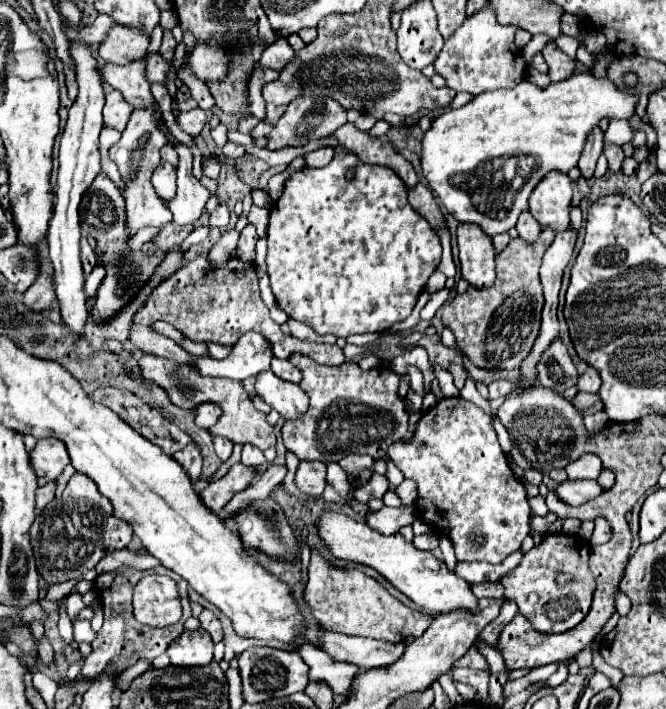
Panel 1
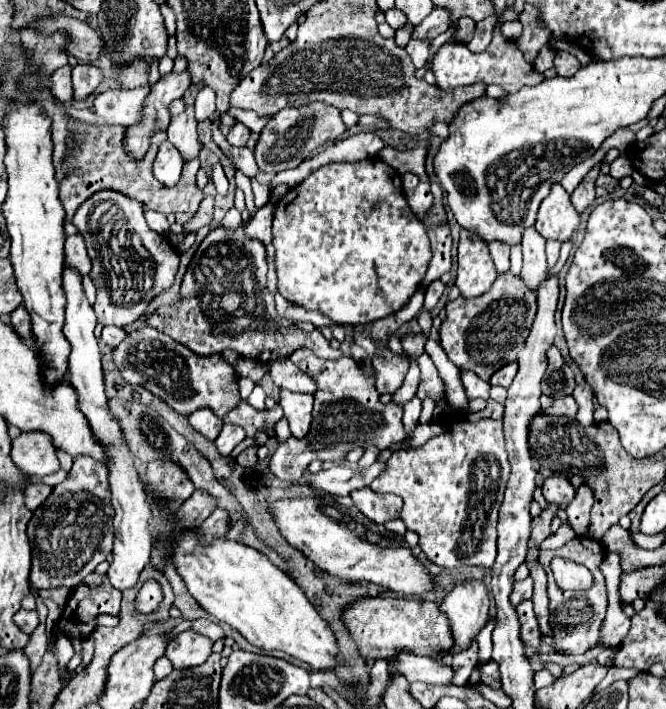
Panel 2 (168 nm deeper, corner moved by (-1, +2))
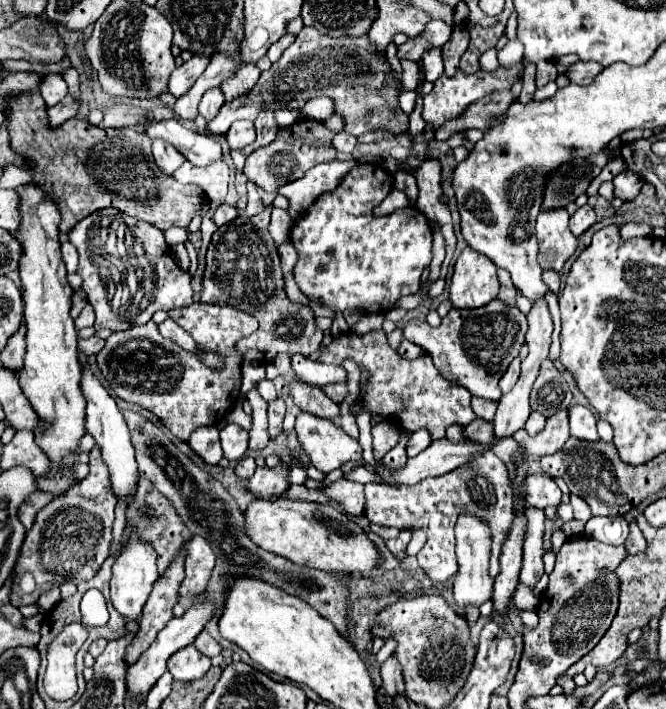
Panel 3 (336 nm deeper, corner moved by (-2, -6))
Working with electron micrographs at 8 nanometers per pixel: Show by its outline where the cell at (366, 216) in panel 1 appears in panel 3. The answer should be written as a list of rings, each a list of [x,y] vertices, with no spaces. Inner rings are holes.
[[[356,165],[344,175],[338,189],[320,195],[290,227],[288,239],[292,241],[298,261],[294,265],[294,279],[302,295],[328,307],[330,311],[356,309],[370,313],[388,313],[400,297],[412,295],[420,289],[420,277],[424,267],[432,261],[432,231],[428,219],[416,209],[396,209],[394,213],[376,219],[372,209],[392,191],[392,175],[380,165]]]

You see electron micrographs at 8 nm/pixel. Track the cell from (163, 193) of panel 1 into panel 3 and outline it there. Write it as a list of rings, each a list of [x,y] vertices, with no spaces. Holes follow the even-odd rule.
[[[156,139],[156,141],[152,143],[152,153],[154,153],[154,161],[156,161],[158,169],[160,169],[164,175],[168,175],[168,177],[172,177],[174,171],[176,171],[178,167],[182,167],[182,163],[186,161],[186,157],[182,157],[180,151],[176,151],[170,143],[166,143],[166,141],[162,141],[162,139]]]

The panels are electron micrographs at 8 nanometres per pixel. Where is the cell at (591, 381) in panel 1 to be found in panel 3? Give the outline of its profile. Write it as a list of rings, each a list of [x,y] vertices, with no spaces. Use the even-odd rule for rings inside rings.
[[[572,405],[568,409],[568,417],[570,417],[570,435],[572,437],[586,439],[586,441],[598,441],[596,419],[588,407]]]

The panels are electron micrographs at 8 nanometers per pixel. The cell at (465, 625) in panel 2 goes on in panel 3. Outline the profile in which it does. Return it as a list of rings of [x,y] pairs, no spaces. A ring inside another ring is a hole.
[[[462,515],[456,523],[456,555],[458,555],[458,573],[454,579],[454,601],[458,607],[480,607],[492,597],[492,583],[488,575],[490,559],[490,529],[476,517]]]

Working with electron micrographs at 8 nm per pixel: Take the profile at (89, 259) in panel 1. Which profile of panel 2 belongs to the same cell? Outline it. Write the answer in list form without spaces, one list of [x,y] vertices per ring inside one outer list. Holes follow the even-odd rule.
[[[69,235],[65,241],[65,263],[71,265],[71,269],[75,269],[81,275],[87,275],[91,271],[91,261],[87,257],[87,249],[83,245],[83,237]]]

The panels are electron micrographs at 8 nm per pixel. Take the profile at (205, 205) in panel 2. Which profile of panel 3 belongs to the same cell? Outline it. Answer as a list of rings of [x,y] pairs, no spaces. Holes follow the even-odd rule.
[[[220,205],[216,211],[214,211],[214,223],[218,225],[218,227],[222,227],[224,223],[228,223],[228,221],[232,221],[234,217],[238,215],[238,211],[234,209],[234,207],[230,207],[230,205]]]

